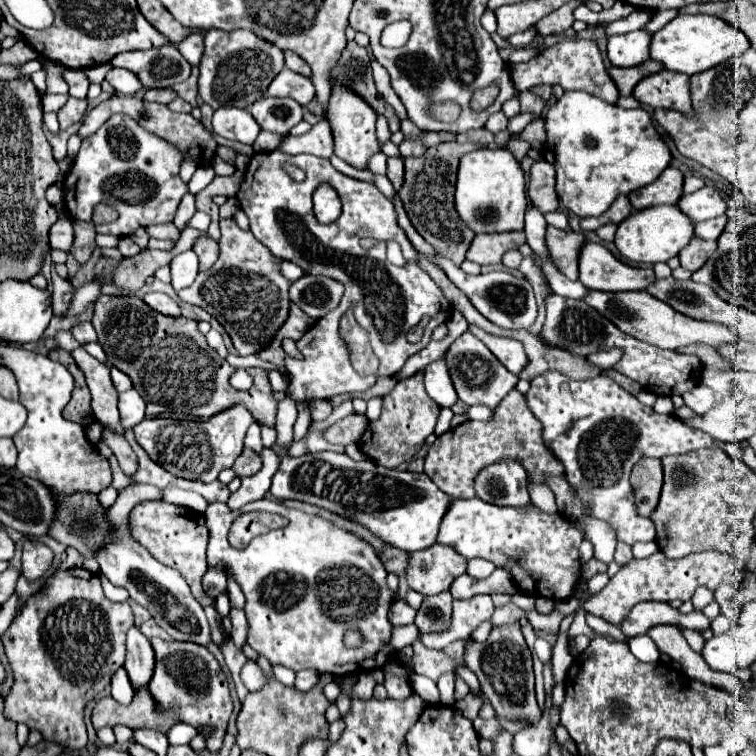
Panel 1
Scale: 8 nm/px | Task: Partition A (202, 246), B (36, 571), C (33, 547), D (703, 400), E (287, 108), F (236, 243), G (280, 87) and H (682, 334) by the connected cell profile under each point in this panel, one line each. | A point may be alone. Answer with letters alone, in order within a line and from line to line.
A
B C
D
E
F
G
H

